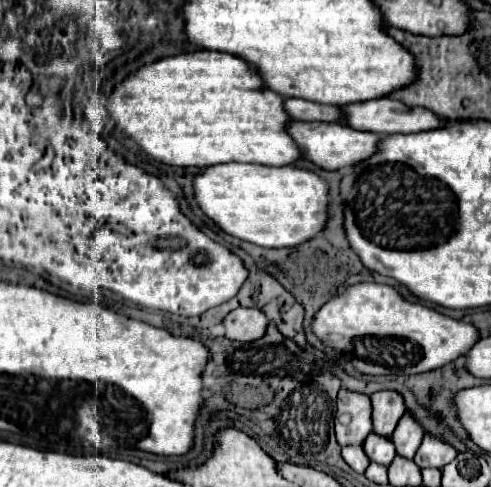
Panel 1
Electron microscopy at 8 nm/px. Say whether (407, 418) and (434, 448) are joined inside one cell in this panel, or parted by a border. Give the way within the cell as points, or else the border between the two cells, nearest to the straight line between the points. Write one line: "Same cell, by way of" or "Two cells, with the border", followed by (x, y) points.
Two cells, with the border (413, 460), (416, 451), (420, 448), (420, 445), (422, 444), (425, 434)

